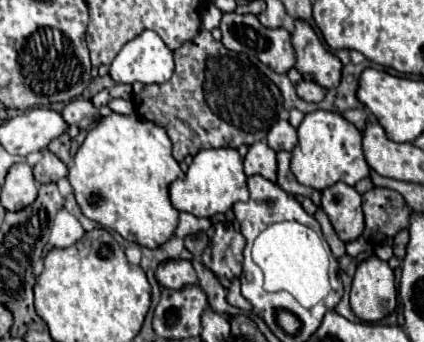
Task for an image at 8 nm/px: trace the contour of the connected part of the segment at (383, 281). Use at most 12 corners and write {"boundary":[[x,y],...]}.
{"boundary":[[386,261],[356,267],[350,307],[376,323],[396,309]]}

